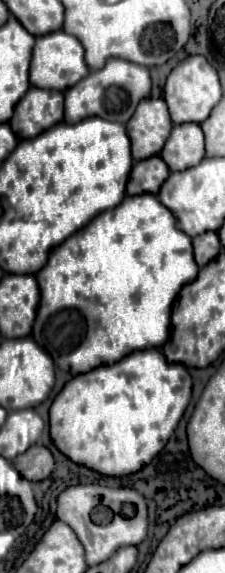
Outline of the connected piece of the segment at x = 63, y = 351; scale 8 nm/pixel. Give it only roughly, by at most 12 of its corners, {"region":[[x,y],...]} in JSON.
{"region":[[154,194],[36,274],[32,338],[72,376],[160,348],[198,266]]}

